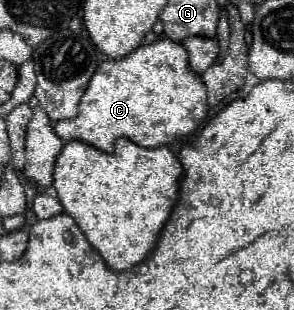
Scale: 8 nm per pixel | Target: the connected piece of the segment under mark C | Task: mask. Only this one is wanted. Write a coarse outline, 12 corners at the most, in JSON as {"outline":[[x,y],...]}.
{"outline":[[171,40],[107,58],[61,140],[193,134],[207,88]]}

